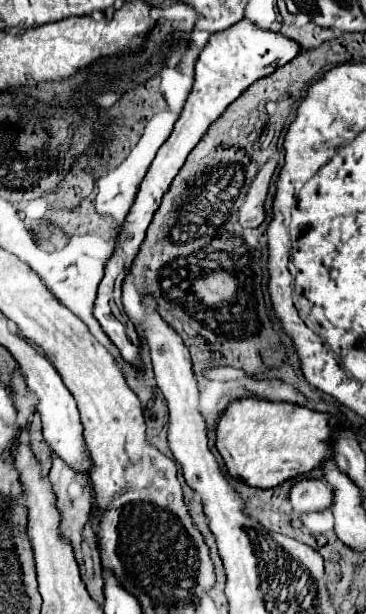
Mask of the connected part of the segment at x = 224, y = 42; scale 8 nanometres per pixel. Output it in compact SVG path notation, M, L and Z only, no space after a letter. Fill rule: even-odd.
M241 20L223 32L211 34L207 46L201 50L201 54L195 62L195 82L193 82L191 94L185 102L185 108L183 108L179 120L175 122L171 136L157 150L157 156L151 162L151 166L149 166L149 170L141 182L137 198L135 198L133 206L129 208L129 212L127 212L127 216L119 228L119 234L115 238L115 250L113 250L113 254L105 266L105 276L99 284L97 300L95 300L95 308L93 308L93 316L99 322L101 330L109 336L113 346L119 350L121 358L129 366L133 366L135 370L139 370L139 372L143 370L141 342L139 342L139 336L137 336L131 320L127 318L127 314L123 310L121 286L123 286L125 276L129 274L129 268L131 268L137 252L139 252L139 246L141 246L145 232L151 224L151 218L161 204L163 194L169 190L169 184L173 182L173 178L181 170L189 152L197 146L197 142L203 138L207 128L225 112L225 108L233 100L237 100L243 94L243 90L249 88L255 80L269 76L279 66L287 64L293 56L297 56L297 52L299 52L297 42L293 42L285 36L279 36L275 32L263 30L249 20Z

